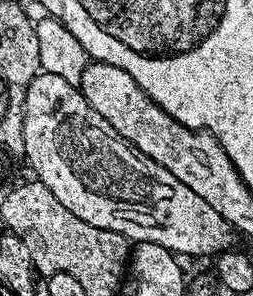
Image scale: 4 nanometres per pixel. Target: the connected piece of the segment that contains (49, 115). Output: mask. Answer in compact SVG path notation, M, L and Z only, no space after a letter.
M40 72L35 75L35 79L29 84L29 88L25 92L25 104L23 105L23 149L21 154L22 157L27 157L27 162L31 165L32 172L35 173L32 175L38 181L43 182L45 188L49 188L49 192L53 192L53 196L57 196L57 200L61 200L61 204L65 204L65 208L69 208L69 212L73 212L73 216L81 216L81 220L85 220L85 224L93 224L93 228L105 228L109 232L117 232L135 244L140 242L161 244L161 248L170 250L172 254L187 254L193 260L199 260L206 254L218 256L224 250L230 250L236 245L237 232L229 224L229 220L225 220L225 216L221 216L221 212L217 212L210 204L205 204L205 200L201 200L201 196L197 196L197 192L193 192L193 188L181 184L181 180L177 180L177 176L173 176L173 172L169 172L169 168L157 164L149 156L139 153L135 147L130 146L119 135L117 128L113 128L113 124L109 124L109 120L105 120L105 116L101 116L101 112L93 112L89 100L85 100L85 96L80 92L78 85L65 80L61 76Z

